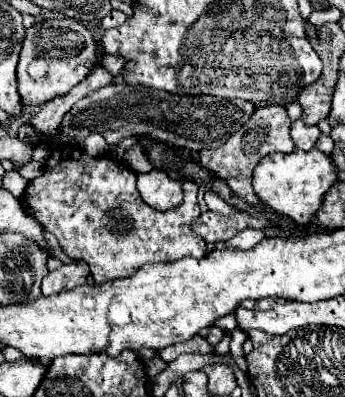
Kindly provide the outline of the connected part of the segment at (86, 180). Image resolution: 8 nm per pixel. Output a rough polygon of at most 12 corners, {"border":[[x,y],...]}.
{"border":[[105,67],[41,105],[51,155],[23,203],[95,283],[203,257],[197,185],[151,209],[111,155],[55,143]]}

